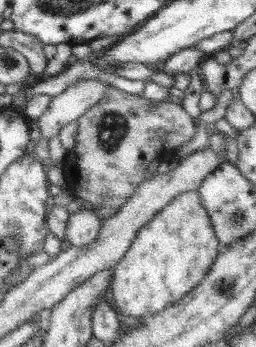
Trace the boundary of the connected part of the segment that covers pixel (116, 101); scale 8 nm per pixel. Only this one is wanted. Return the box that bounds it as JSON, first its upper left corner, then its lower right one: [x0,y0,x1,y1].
[62,86,196,219]

